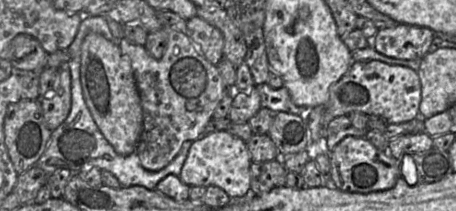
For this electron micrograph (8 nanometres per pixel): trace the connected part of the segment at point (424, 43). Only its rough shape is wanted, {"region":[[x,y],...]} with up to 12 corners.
{"region":[[398,24],[379,29],[371,46],[390,58],[417,60],[435,32]]}

